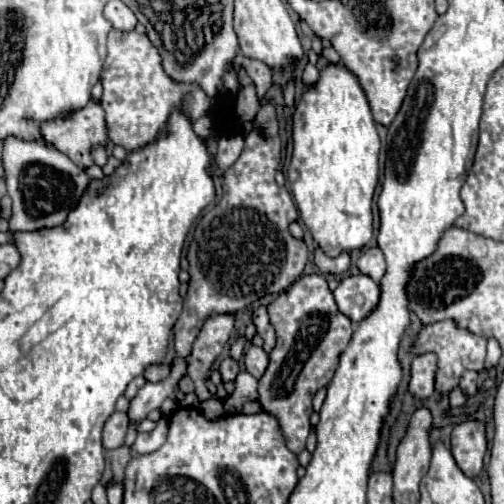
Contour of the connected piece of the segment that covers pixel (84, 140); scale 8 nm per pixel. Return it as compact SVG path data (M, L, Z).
M90 99L86 107L82 109L76 109L68 115L62 115L62 117L54 117L52 121L46 121L46 123L40 123L40 135L44 137L44 141L58 149L60 153L64 153L66 157L70 157L72 163L80 165L82 169L88 169L94 165L94 159L92 159L92 151L94 147L98 145L106 145L108 143L108 125L106 125L106 117L104 117L104 109L100 105L100 101L96 99Z

